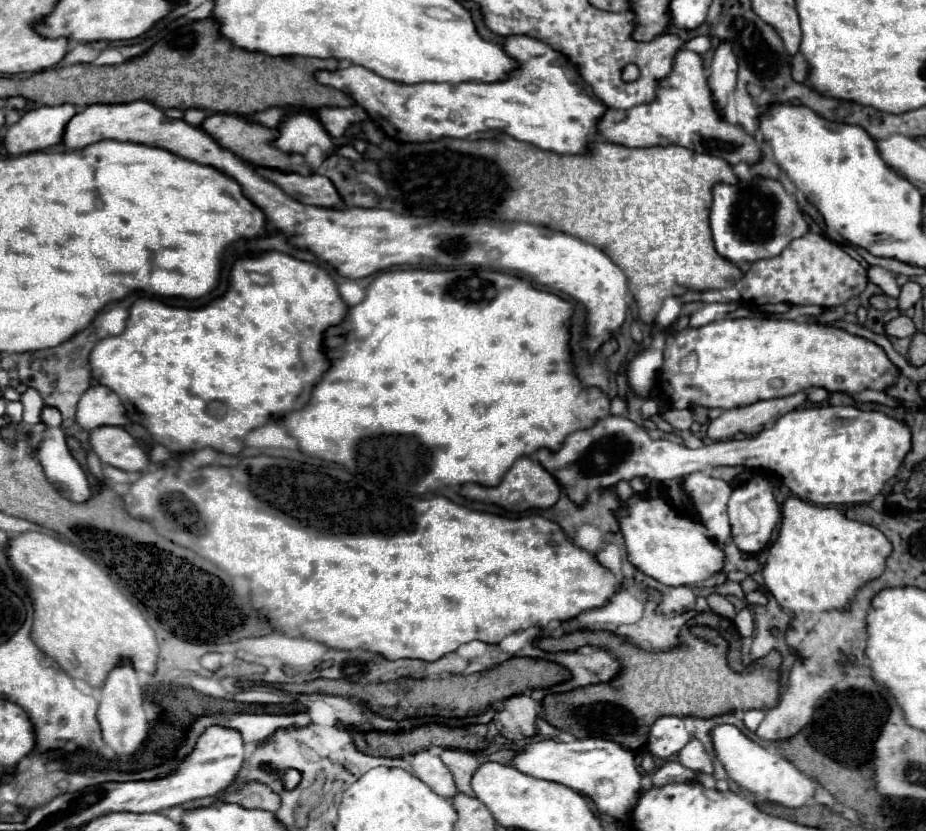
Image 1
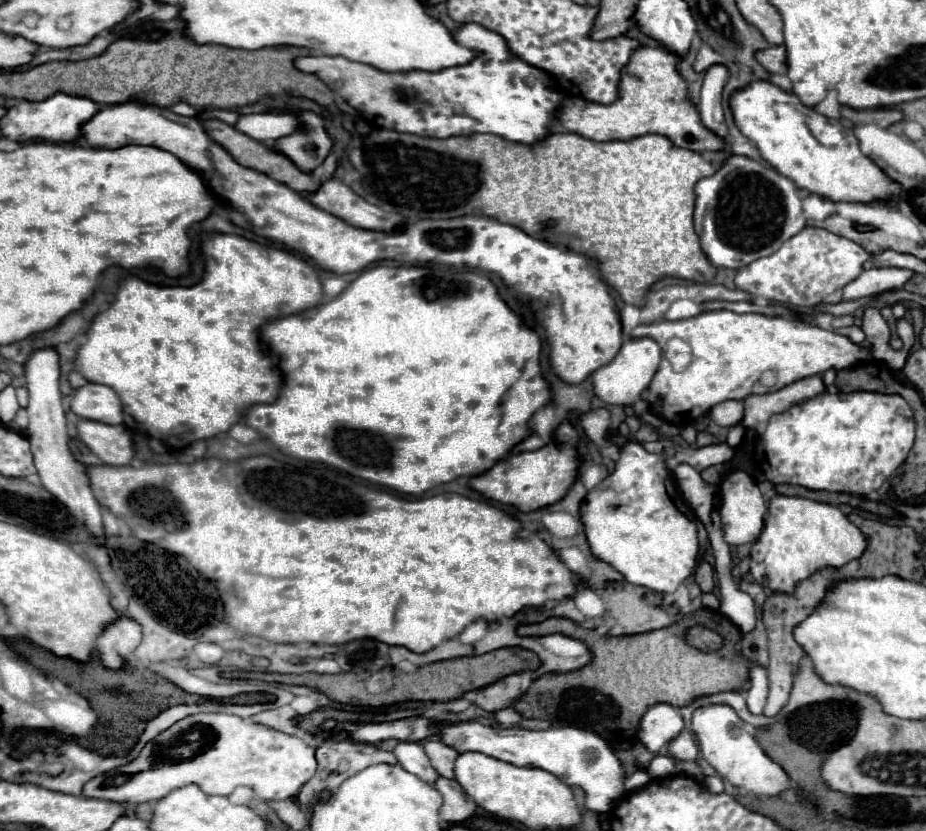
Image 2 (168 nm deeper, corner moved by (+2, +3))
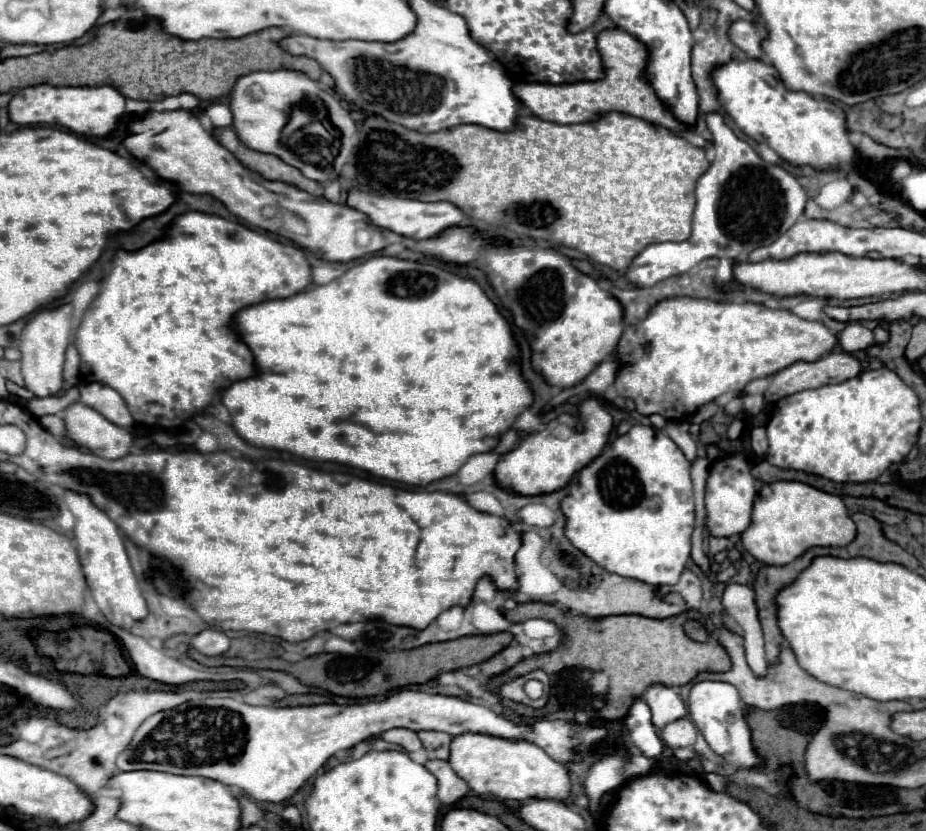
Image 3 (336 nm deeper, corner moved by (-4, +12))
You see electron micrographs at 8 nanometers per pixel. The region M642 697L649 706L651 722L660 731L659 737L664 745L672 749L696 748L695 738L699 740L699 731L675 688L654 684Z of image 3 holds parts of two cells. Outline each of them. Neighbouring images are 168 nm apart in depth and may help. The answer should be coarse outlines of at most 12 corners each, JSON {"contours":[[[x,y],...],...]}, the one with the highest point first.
{"contours":[[[650,686],[643,696],[660,731],[688,716],[675,688]],[[690,715],[660,730],[664,745],[672,749],[696,748],[699,731]]]}

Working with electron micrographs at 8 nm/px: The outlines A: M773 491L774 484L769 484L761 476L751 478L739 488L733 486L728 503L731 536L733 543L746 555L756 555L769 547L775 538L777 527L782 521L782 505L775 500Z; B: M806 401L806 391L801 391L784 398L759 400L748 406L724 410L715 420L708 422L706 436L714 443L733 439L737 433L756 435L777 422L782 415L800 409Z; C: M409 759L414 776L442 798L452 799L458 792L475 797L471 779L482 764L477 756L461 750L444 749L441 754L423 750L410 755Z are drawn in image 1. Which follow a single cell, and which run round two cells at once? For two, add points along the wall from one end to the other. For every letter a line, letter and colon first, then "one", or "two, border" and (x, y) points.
A: one
B: one
C: two, border (439, 754), (440, 760), (449, 770), (453, 783), (459, 791)

